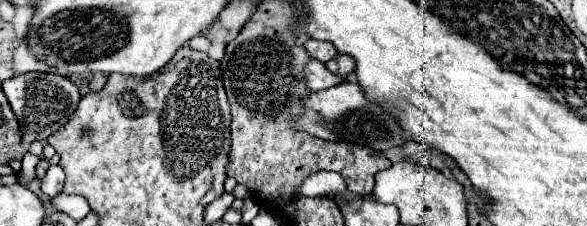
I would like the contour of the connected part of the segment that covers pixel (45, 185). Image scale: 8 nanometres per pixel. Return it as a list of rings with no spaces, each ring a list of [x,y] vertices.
[[[60,165],[48,167],[46,177],[42,179],[42,191],[44,191],[44,195],[48,195],[48,197],[58,195],[62,191],[62,187],[64,187],[64,177],[66,175],[64,175],[64,169]]]

